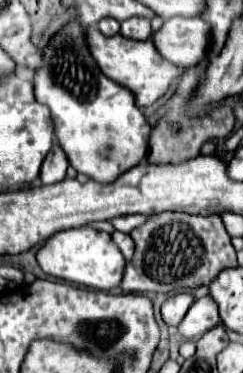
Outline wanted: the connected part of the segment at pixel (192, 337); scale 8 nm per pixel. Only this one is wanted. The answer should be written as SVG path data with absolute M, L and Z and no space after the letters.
M206 295L206 297L196 299L192 303L190 311L186 313L186 317L178 325L178 333L186 341L196 341L204 333L208 333L212 327L216 327L218 321L220 321L220 317L218 317L216 303Z

